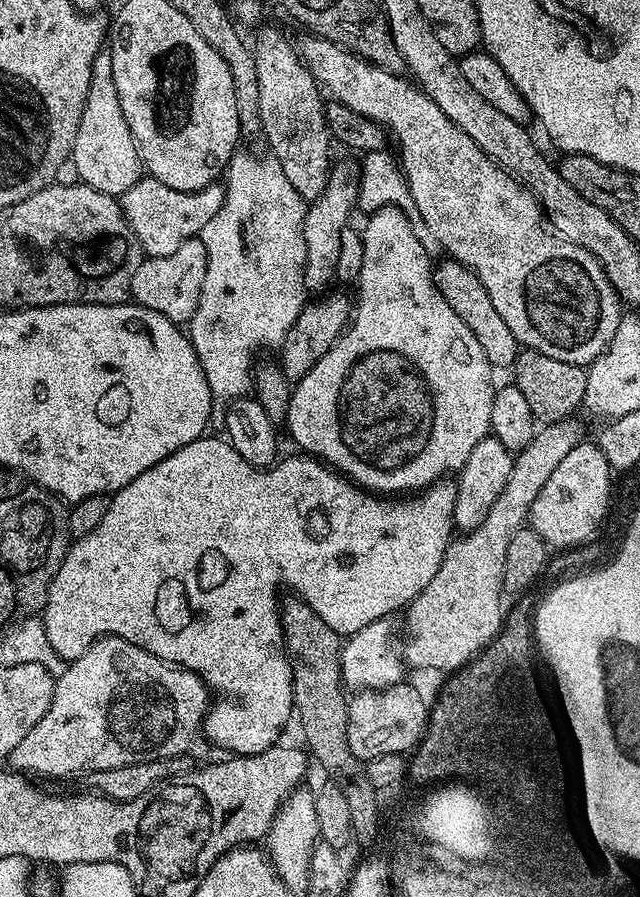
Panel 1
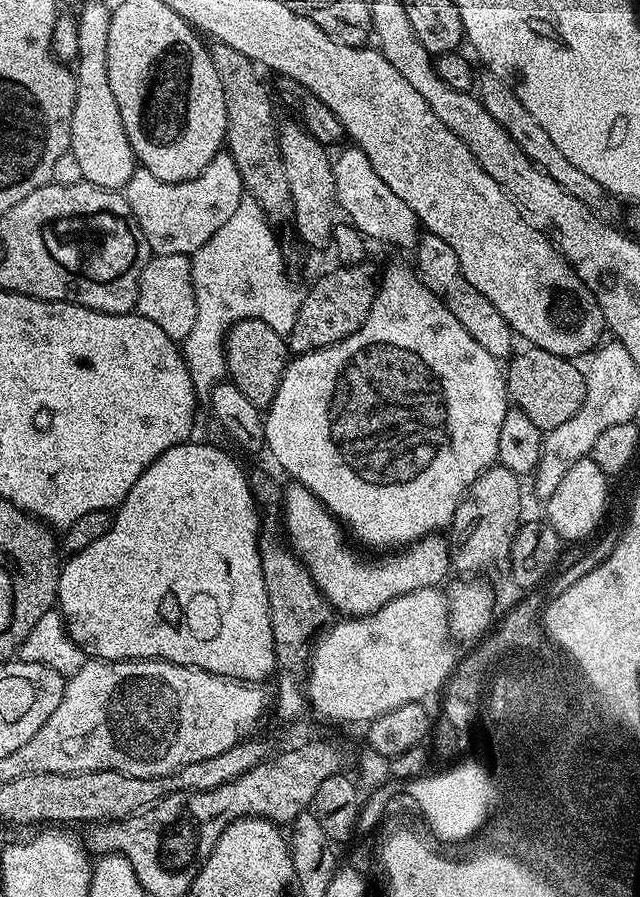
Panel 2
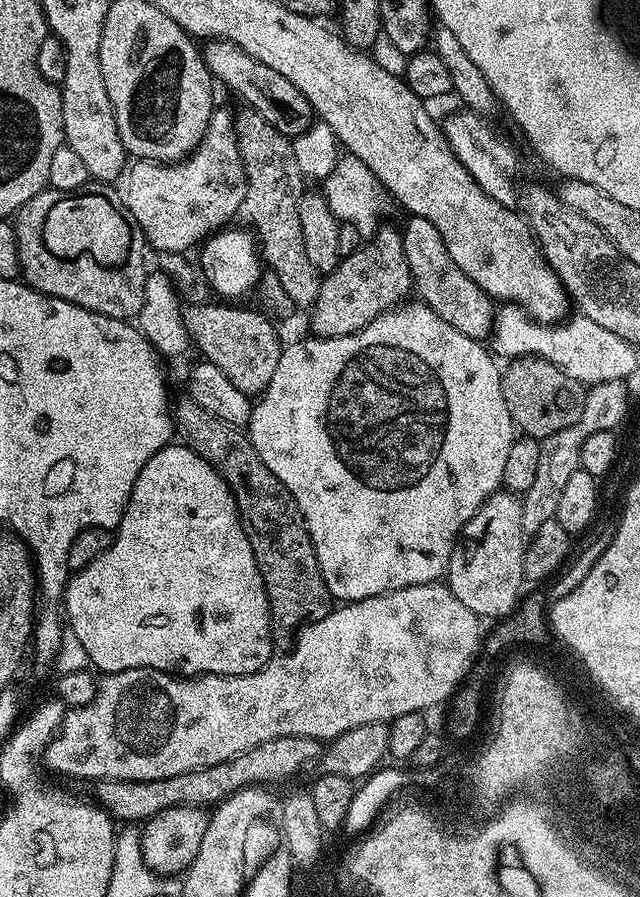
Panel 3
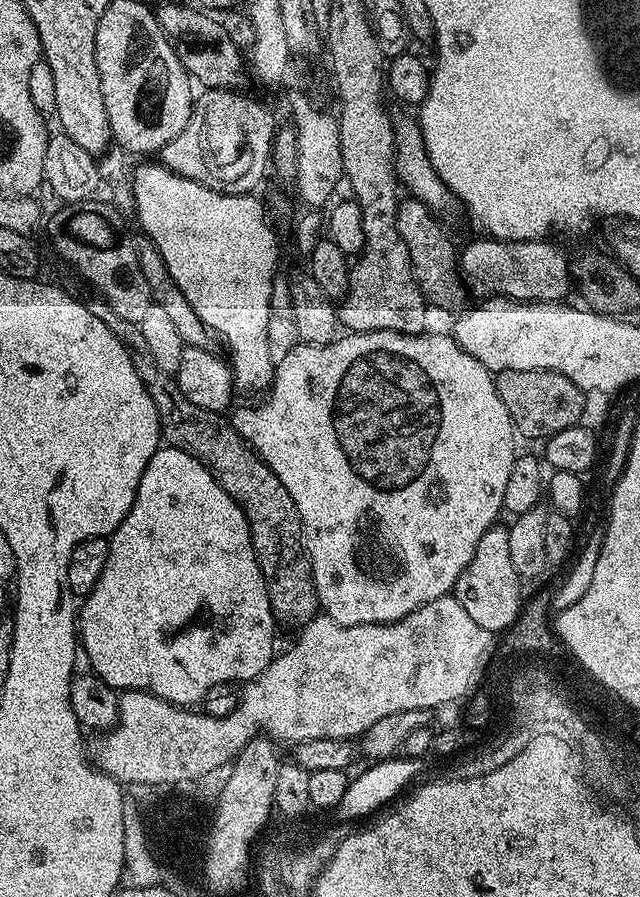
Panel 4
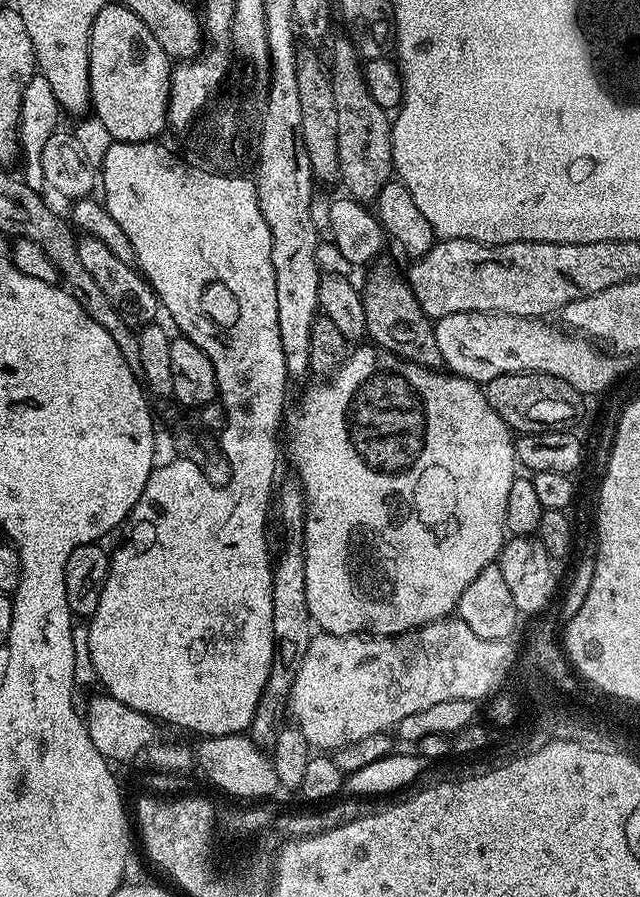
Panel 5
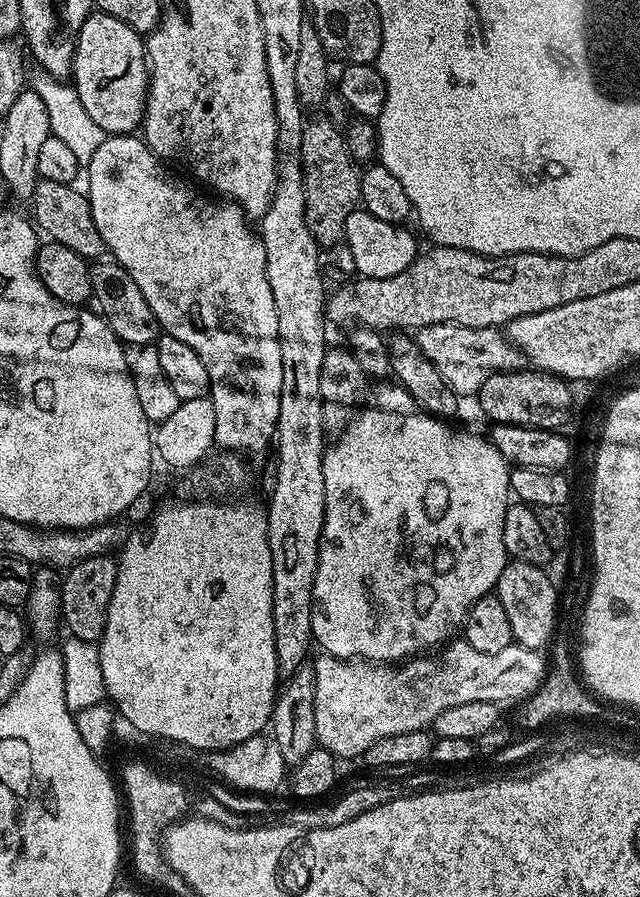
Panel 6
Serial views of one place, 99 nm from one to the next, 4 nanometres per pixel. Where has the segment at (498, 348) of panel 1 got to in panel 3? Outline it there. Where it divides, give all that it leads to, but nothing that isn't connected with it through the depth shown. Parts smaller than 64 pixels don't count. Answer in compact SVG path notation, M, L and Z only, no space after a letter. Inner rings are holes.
M409 215L407 219L402 224L402 235L415 295L420 295L417 297L430 310L434 310L438 318L450 322L450 326L454 326L454 330L461 334L466 334L466 338L487 341L492 335L498 311L492 297L487 296L474 282L470 282L470 278L462 274L462 270L458 270L458 262L450 258L450 250L446 250L446 242L442 242L442 234L438 234L434 222L426 222L426 218L414 215Z

